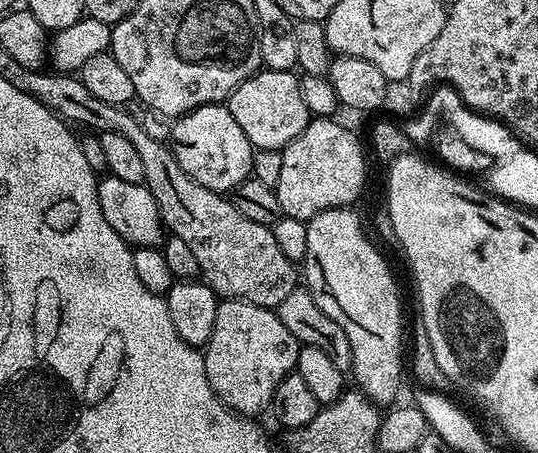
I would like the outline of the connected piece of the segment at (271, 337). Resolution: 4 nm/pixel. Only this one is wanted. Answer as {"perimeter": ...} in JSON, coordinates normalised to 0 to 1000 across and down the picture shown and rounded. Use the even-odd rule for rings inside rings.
{"perimeter":[[[409,660],[403,675],[403,702],[396,709],[396,737],[381,764],[377,797],[388,834],[388,852],[400,863],[400,876],[428,901],[431,909],[454,921],[480,921],[480,909],[502,894],[507,861],[515,861],[522,834],[550,819],[548,801],[556,788],[558,757],[537,728],[530,728],[530,711],[522,711],[517,687],[478,675],[454,662]]]}

